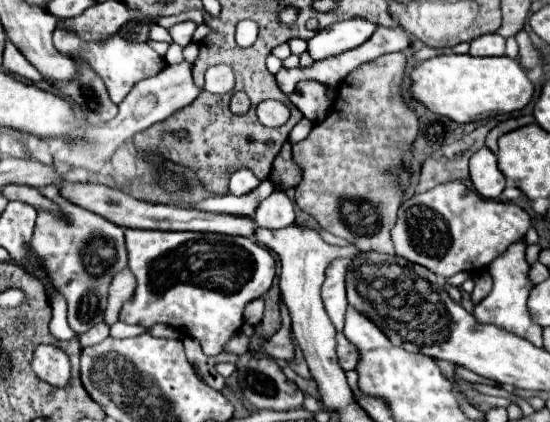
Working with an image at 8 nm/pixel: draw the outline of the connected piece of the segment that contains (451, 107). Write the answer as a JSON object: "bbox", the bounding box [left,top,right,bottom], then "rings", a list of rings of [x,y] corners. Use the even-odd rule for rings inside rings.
{"bbox":[412,54,534,122],"rings":[[[442,54],[420,62],[412,74],[412,94],[434,114],[454,118],[454,122],[472,122],[484,114],[510,114],[522,110],[534,96],[534,84],[522,64],[508,56],[476,58],[470,54]]]}

